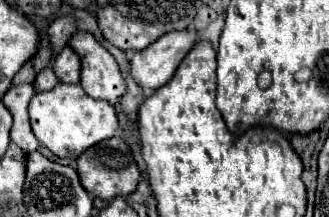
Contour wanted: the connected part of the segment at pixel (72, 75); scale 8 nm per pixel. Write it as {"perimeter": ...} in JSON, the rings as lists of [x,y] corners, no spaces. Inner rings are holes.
{"perimeter":[[[64,47],[52,63],[56,75],[64,83],[78,83],[80,81],[80,57],[72,47]]]}

